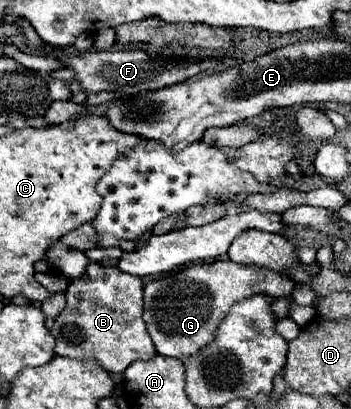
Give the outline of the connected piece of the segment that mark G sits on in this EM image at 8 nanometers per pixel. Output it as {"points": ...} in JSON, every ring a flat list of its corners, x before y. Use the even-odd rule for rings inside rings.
{"points":[[220,259,220,261,212,261,212,263,194,263,182,271,170,273,166,277,160,279,152,279,144,285,144,323,148,327,148,333,156,345,156,351,168,357,176,357,176,359,184,359,186,355,196,353,200,347,204,347,206,343,212,341,214,337,214,329,218,327,218,323,224,319,224,315,228,313,228,309,246,297,252,295,268,295,268,297,288,297,294,289,294,281,288,275,282,275,278,271,270,271,266,267,256,267,256,265,242,265,242,263,234,263,230,259]]}

